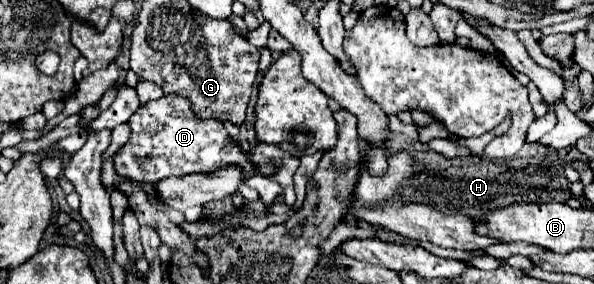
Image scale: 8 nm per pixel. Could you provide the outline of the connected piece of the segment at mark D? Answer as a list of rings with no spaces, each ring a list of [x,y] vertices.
[[[167,94],[159,100],[151,100],[145,106],[139,106],[137,112],[127,120],[127,124],[131,126],[131,136],[125,146],[113,154],[113,166],[119,176],[135,182],[153,184],[169,176],[187,176],[193,172],[209,174],[225,166],[241,168],[243,180],[249,180],[257,174],[275,176],[279,172],[279,162],[255,164],[227,134],[223,122],[201,120],[191,110],[189,100],[177,94]]]

